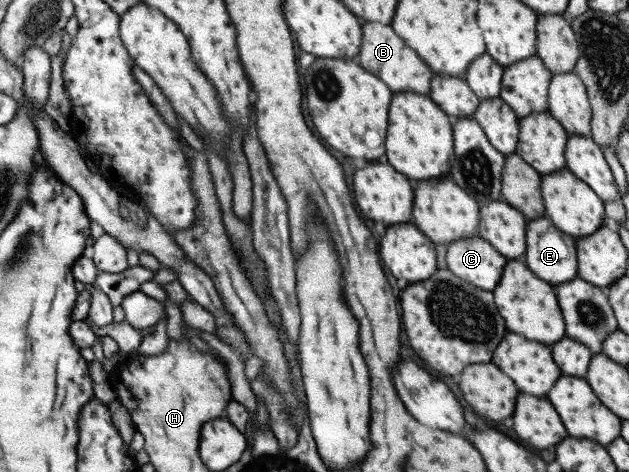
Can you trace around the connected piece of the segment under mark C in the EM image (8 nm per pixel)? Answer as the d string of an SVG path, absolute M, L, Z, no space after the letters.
M478 235L460 238L446 246L445 262L457 278L492 292L499 282L506 258Z

